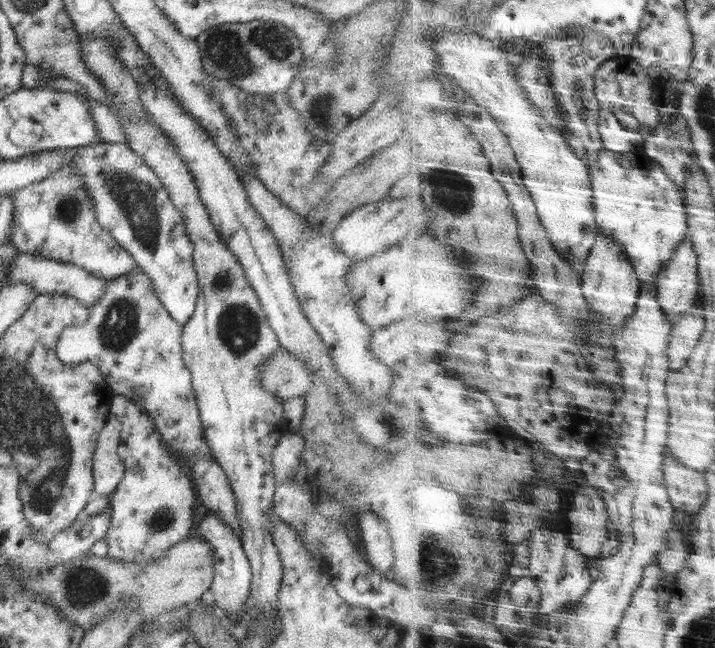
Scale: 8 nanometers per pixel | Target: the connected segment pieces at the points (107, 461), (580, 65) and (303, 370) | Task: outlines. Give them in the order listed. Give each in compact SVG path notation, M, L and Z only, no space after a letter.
M108 414L106 425L99 435L99 442L92 458L94 493L110 496L124 476L124 461L116 450L120 441L121 425L114 414Z
M595 31L588 33L575 33L572 37L548 39L542 44L542 49L550 56L550 85L558 93L562 103L562 115L570 123L570 130L564 126L562 130L566 139L573 145L574 151L582 159L592 163L598 162L602 154L604 140L601 134L600 111L602 106L597 97L597 76L602 64L614 55L614 46L607 42L605 37L600 37Z
M282 346L263 366L261 378L263 389L282 400L304 398L313 388L311 370Z

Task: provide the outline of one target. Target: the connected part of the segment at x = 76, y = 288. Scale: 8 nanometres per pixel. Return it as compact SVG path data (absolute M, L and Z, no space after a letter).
M20 252L16 256L14 264L10 264L10 272L8 272L6 282L4 282L4 284L10 283L28 283L40 295L68 294L68 296L76 298L78 302L90 307L94 306L106 294L108 280L98 277L72 262L62 263L61 261L50 260L40 255Z

